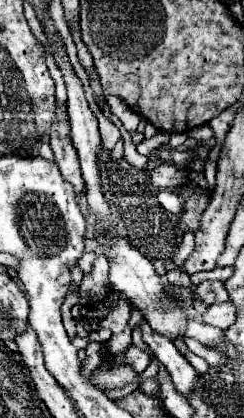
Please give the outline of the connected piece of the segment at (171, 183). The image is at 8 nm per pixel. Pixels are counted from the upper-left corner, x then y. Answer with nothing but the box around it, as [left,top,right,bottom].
[150,163,212,233]

